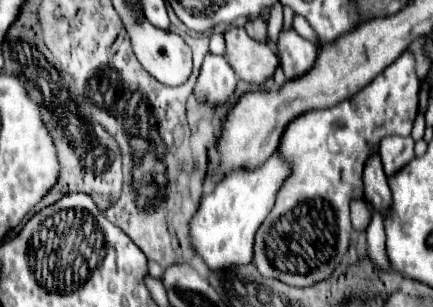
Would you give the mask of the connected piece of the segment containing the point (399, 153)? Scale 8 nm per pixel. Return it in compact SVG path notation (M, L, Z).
M386 136L380 140L380 158L386 176L396 174L404 164L414 158L414 138L412 136Z

